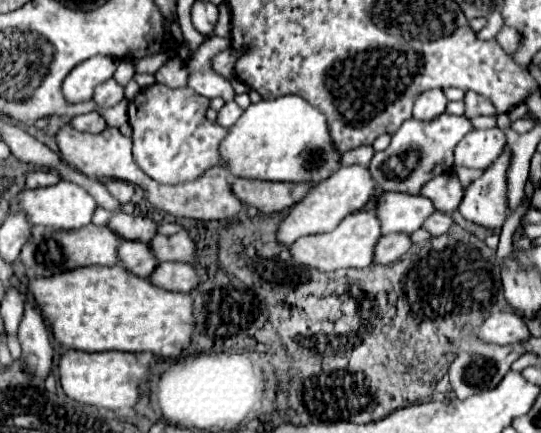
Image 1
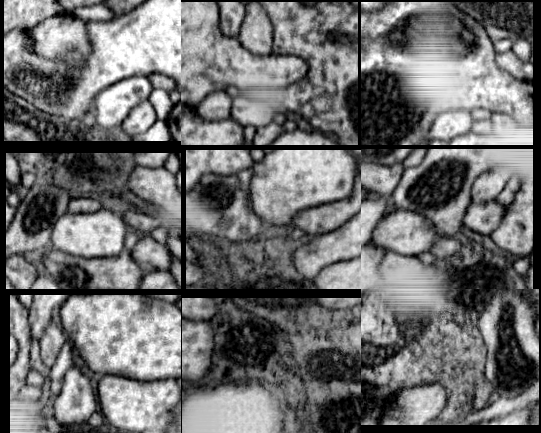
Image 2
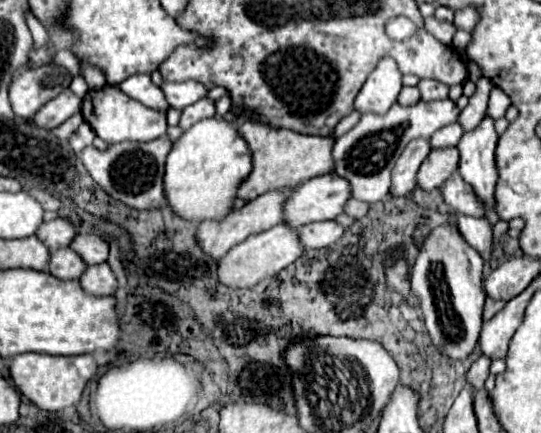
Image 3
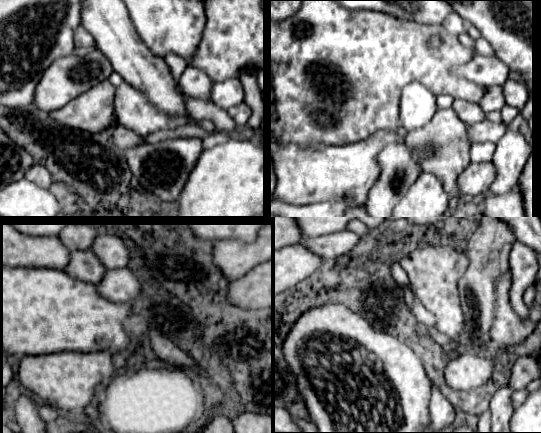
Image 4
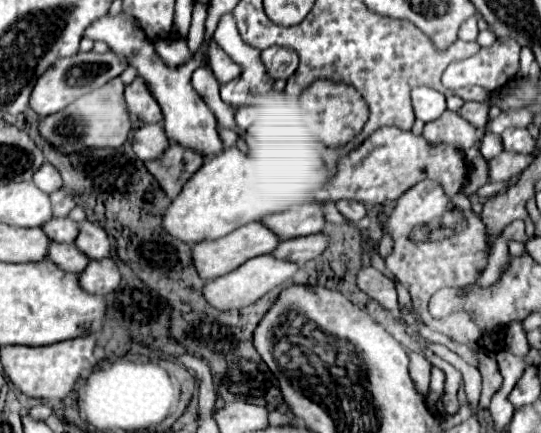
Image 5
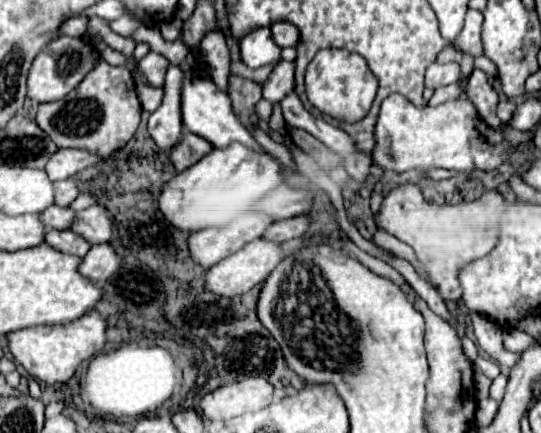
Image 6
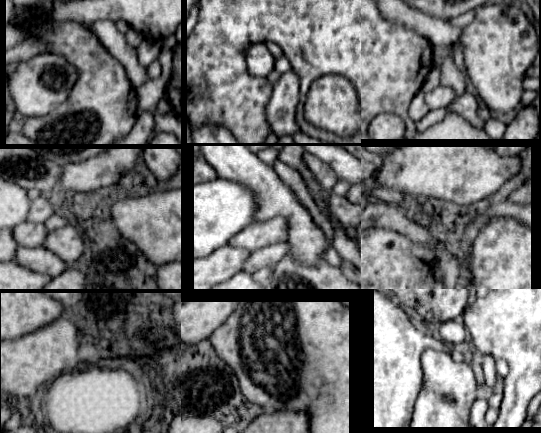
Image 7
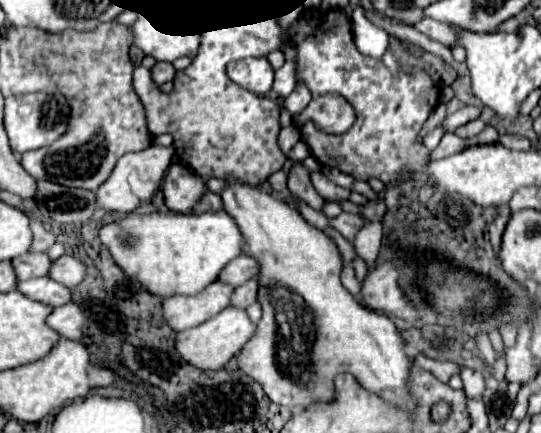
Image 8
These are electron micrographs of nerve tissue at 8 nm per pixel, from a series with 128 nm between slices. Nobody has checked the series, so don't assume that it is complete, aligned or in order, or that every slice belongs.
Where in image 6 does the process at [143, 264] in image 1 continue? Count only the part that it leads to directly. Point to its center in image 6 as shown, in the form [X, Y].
[67, 242]

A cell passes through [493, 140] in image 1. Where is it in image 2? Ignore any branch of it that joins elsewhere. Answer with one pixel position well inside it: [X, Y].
[487, 188]

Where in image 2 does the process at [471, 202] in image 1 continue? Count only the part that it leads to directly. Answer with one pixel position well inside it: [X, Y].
[518, 233]

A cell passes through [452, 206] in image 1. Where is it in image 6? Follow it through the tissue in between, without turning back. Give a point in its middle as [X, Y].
[530, 111]

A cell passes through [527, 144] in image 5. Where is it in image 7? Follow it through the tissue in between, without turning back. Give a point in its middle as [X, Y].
[500, 45]

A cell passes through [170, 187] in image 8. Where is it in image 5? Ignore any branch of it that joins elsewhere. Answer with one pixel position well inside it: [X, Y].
[151, 140]

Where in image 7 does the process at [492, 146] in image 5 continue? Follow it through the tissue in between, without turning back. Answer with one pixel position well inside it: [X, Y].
[496, 129]

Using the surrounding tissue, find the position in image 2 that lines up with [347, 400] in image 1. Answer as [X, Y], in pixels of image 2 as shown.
[384, 410]

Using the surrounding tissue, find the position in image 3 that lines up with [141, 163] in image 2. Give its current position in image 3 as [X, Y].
[59, 141]

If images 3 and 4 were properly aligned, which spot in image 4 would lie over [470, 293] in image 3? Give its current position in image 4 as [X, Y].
[503, 313]

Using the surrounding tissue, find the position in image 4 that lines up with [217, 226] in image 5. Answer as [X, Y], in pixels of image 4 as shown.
[220, 234]

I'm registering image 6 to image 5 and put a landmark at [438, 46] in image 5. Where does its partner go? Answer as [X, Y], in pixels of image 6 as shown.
[443, 16]

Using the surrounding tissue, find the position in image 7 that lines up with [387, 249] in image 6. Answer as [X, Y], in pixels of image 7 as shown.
[361, 279]

